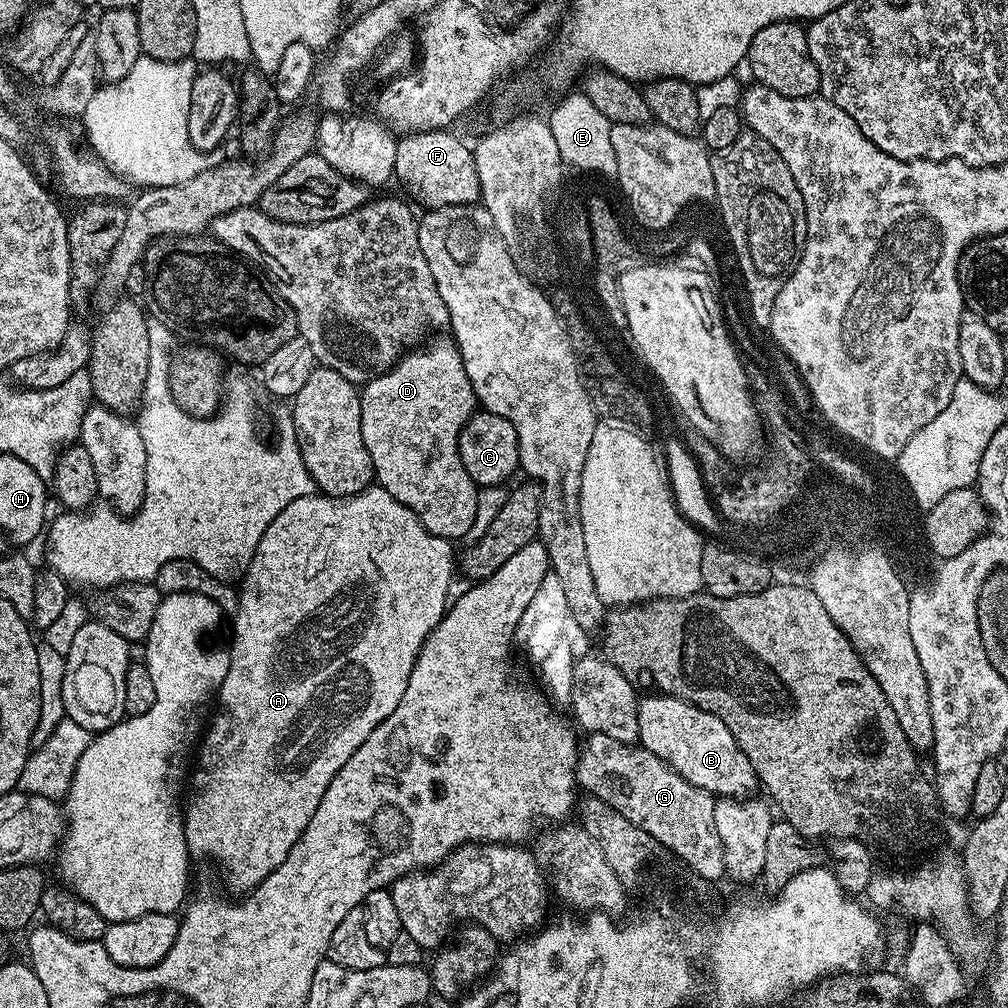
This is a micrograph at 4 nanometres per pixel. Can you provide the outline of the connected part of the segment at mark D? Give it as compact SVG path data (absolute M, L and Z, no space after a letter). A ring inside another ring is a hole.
M451 339L436 340L433 344L428 342L409 351L387 372L371 377L360 392L362 442L366 442L366 450L370 450L375 483L409 508L430 534L449 542L456 542L459 536L467 537L471 533L474 514L478 510L478 486L470 474L466 474L458 450L460 432L477 408L478 401L470 386L460 349Z

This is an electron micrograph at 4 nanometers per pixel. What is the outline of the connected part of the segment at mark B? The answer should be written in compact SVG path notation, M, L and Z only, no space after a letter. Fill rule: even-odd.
M655 694L638 703L638 741L640 747L658 754L686 782L712 793L717 798L748 798L757 791L758 781L750 758L742 754L734 734L706 710L677 696Z

